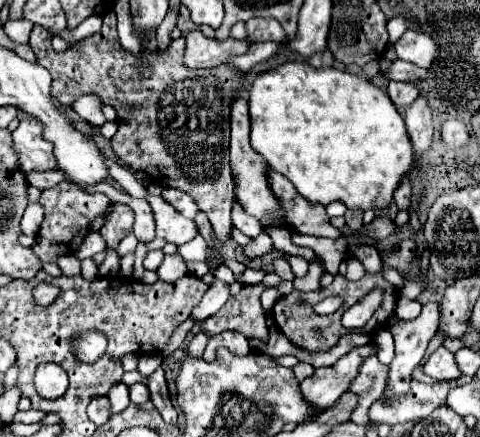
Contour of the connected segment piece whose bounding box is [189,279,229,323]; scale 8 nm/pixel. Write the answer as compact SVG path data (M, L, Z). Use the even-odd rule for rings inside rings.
M215 279L215 283L209 287L209 291L203 295L201 303L195 307L195 311L191 311L189 319L193 319L195 323L209 319L211 315L215 315L221 305L229 299L229 285L225 281Z

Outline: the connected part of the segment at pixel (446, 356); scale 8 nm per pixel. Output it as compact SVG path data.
M443 345L427 361L425 373L429 377L433 377L435 381L449 381L449 379L461 377L461 371L459 371L459 367L455 363L455 355L449 349L445 349Z

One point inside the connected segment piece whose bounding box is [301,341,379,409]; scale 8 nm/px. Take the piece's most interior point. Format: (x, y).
(323, 390)

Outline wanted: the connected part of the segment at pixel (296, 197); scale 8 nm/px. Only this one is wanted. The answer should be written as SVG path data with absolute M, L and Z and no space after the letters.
M269 171L269 183L273 193L279 195L279 201L283 203L285 211L285 221L293 227L293 231L313 237L341 237L341 231L329 223L325 207L309 203L305 197L301 197L293 183L287 181L287 177Z

